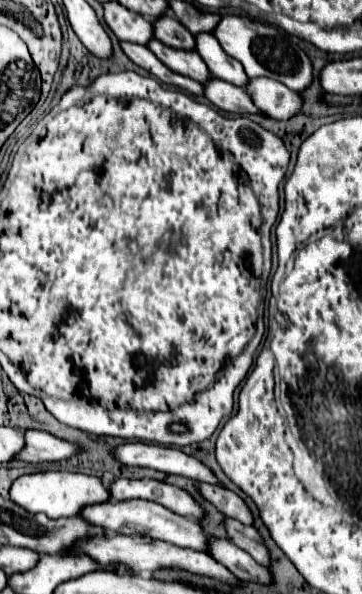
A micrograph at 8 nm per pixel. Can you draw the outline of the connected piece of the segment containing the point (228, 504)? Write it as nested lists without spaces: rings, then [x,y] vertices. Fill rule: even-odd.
[[[199,483],[197,489],[199,489],[201,497],[207,499],[211,505],[215,505],[225,517],[233,517],[245,525],[253,523],[253,517],[251,517],[247,505],[233,491],[221,487],[221,485],[211,485],[211,483]]]

